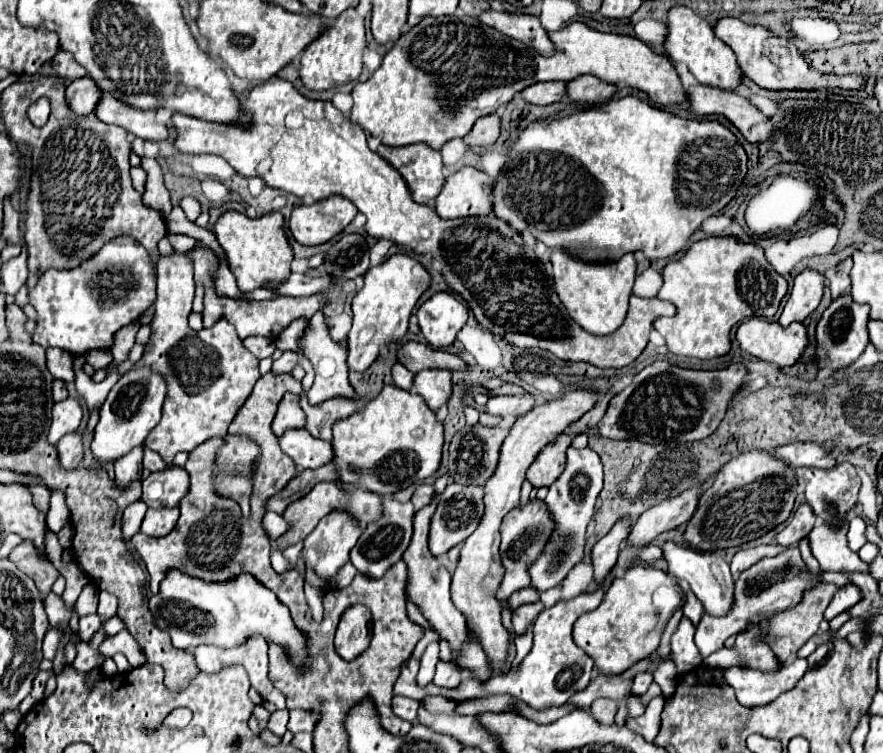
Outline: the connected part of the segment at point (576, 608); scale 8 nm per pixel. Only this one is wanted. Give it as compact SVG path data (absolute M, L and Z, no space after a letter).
M597 589L597 591L581 593L569 601L557 601L551 609L543 609L535 619L533 649L517 669L509 669L505 675L491 677L487 685L479 685L479 681L463 679L461 685L455 691L451 691L447 697L455 701L463 701L473 697L509 693L513 697L519 697L521 701L525 701L529 707L537 711L545 711L549 707L559 707L567 703L571 693L587 687L591 679L591 669L593 669L593 659L573 643L571 627L583 613L593 611L601 601L603 601L603 589Z

